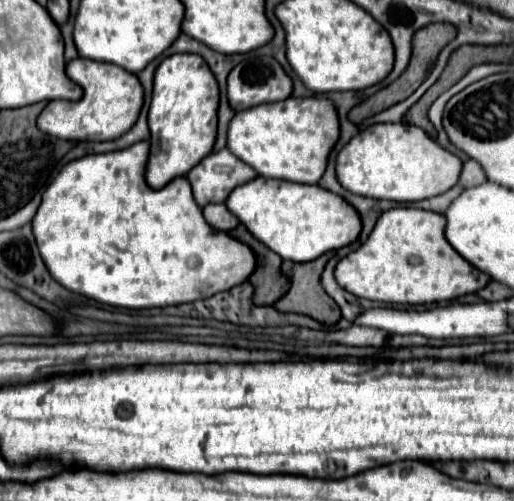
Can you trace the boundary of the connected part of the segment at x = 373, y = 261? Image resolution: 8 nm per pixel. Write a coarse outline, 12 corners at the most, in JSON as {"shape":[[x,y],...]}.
{"shape":[[383,212],[335,266],[349,294],[431,304],[481,290],[443,214]]}

